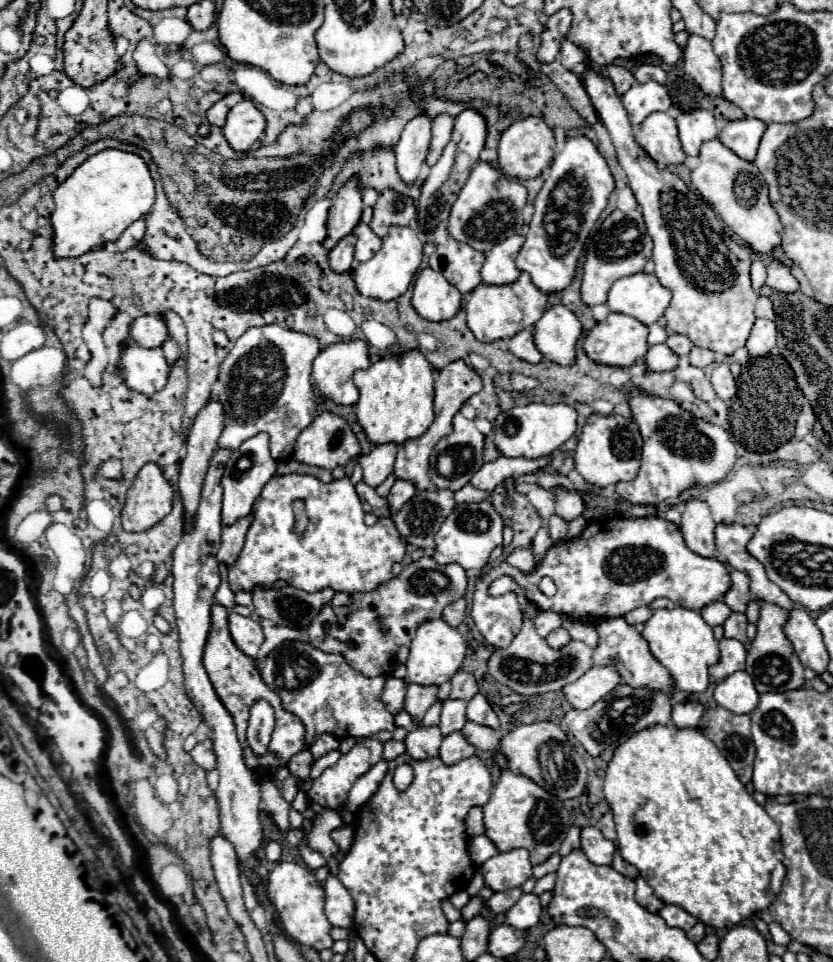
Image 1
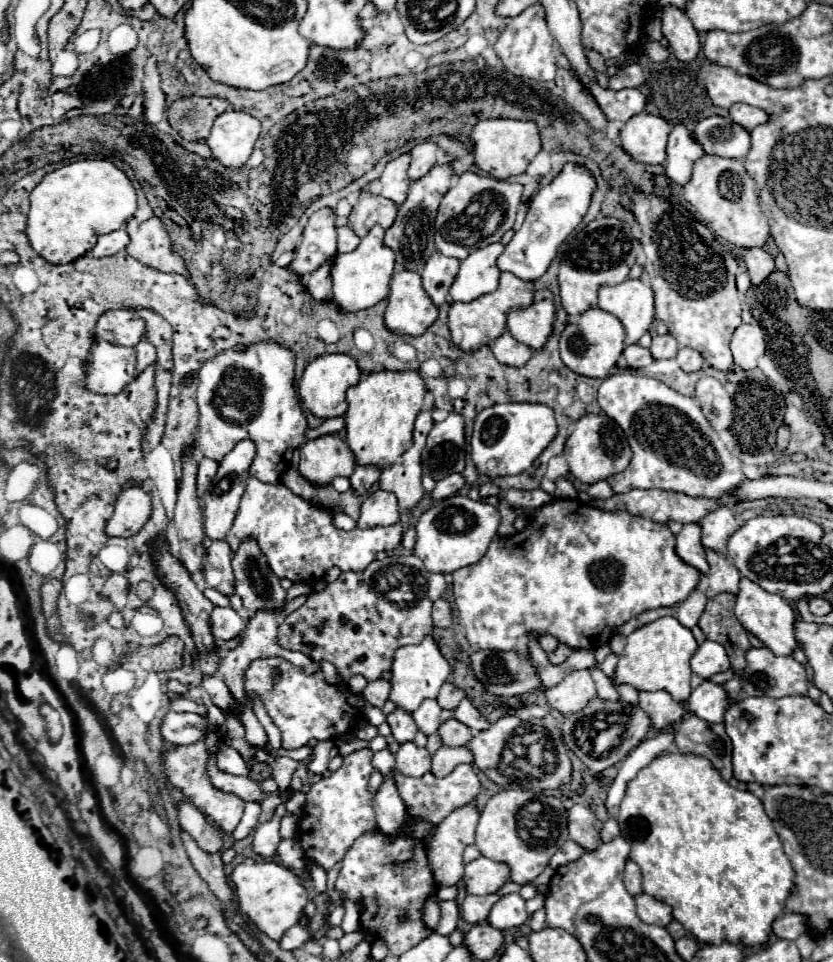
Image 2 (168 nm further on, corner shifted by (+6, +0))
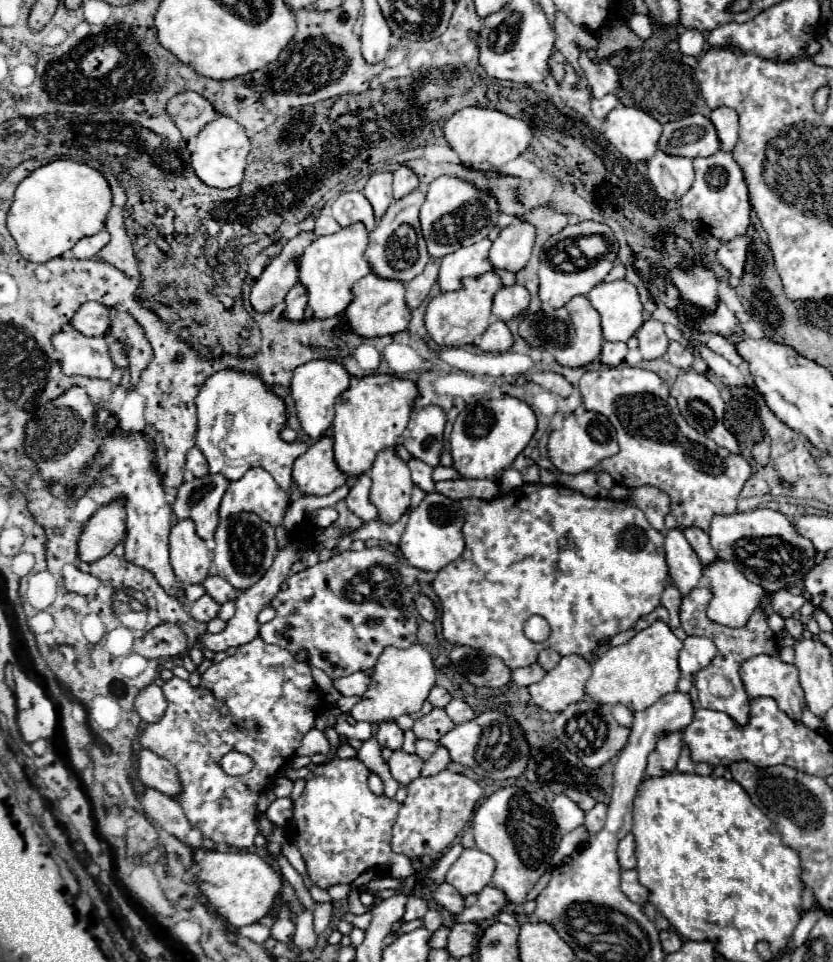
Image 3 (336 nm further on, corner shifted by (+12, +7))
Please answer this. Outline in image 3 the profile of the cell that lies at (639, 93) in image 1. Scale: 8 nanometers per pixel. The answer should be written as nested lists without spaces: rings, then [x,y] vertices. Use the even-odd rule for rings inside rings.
[[[609,93],[607,97],[593,99],[593,101],[591,101],[591,111],[593,111],[593,115],[595,115],[595,117],[605,119],[605,117],[607,117],[607,113],[609,113],[611,109],[615,109],[619,103],[621,103],[621,101],[619,101],[619,97],[617,97],[617,95],[613,95],[613,93]]]

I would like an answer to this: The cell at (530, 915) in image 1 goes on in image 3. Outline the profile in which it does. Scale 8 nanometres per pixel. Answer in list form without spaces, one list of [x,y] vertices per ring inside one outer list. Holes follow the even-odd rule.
[[[487,885],[477,895],[477,903],[467,907],[463,913],[455,915],[455,921],[475,921],[477,923],[477,921],[483,921],[483,919],[493,919],[507,905],[509,905],[509,901],[507,901],[507,897],[503,897],[503,891]]]

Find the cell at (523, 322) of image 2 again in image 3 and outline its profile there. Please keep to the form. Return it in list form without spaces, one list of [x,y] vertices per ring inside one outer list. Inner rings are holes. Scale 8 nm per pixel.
[[[523,285],[503,287],[495,293],[493,299],[493,315],[497,315],[501,321],[511,321],[513,317],[521,315],[531,301],[531,293]]]

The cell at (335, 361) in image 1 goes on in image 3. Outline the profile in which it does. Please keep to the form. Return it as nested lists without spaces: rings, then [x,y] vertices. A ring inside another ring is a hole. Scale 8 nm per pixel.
[[[329,359],[309,361],[299,365],[299,369],[295,369],[291,379],[291,395],[295,401],[295,411],[301,421],[301,427],[309,437],[317,439],[329,429],[335,417],[335,399],[349,387],[349,379],[351,375],[347,373],[347,369],[339,361]]]

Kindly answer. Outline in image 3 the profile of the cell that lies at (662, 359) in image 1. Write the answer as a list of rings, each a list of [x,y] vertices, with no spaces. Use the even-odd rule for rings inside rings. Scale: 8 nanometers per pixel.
[[[603,343],[603,353],[601,353],[601,363],[605,365],[611,365],[611,367],[617,367],[625,361],[625,355],[627,355],[627,345],[625,343]]]

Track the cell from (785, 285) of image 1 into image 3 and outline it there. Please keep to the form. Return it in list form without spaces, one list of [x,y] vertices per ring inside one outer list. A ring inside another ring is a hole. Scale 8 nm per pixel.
[[[735,237],[733,241],[723,243],[721,249],[717,251],[717,257],[719,257],[721,265],[725,265],[731,271],[731,275],[735,275],[735,277],[743,275],[749,243],[751,241],[747,237]]]

